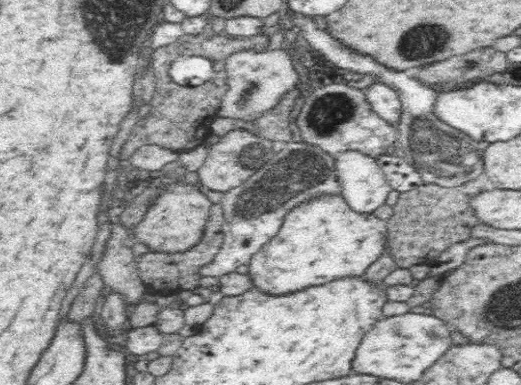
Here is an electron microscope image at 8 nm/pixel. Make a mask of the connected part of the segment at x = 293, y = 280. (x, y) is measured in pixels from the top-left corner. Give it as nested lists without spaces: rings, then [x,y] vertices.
[[[338,194],[312,197],[286,211],[278,233],[248,261],[248,274],[257,289],[271,295],[287,295],[342,275],[362,275],[386,250],[386,220],[354,211]]]

